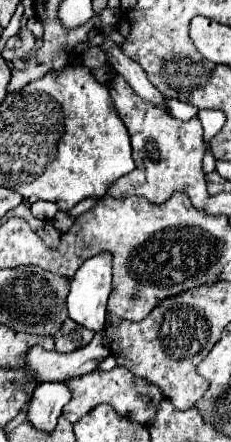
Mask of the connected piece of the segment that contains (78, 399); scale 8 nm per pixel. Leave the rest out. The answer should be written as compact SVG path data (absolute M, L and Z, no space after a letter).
M115 367L111 371L97 369L93 373L87 373L83 377L73 377L71 381L63 381L63 383L69 385L71 395L73 395L71 401L63 407L63 415L71 423L77 423L83 415L87 415L87 411L97 407L99 403L113 405L119 415L129 417L131 421L147 423L147 421L151 421L151 417L155 417L157 405L163 399L163 393L161 393L161 389L157 385L151 385L149 381L145 381L141 377L135 377L131 371L127 371L123 367Z

